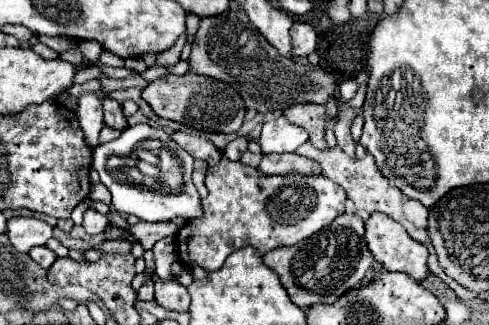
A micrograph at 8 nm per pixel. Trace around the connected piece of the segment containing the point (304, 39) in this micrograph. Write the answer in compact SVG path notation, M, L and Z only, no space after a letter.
M296 22L290 30L290 36L292 36L292 56L294 58L306 58L318 46L318 36L310 24Z

